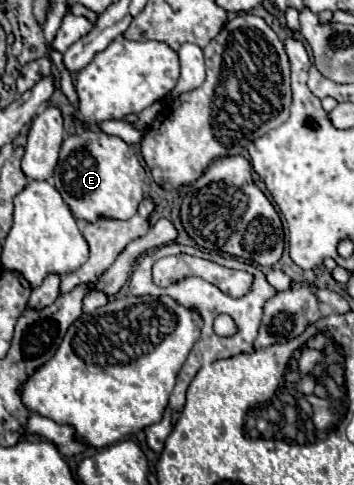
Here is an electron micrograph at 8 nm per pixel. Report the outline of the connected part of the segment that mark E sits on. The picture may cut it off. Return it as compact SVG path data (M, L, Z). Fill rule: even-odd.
M82 128L62 142L54 186L78 220L94 222L100 216L128 220L136 214L144 198L144 168L134 148L122 138L108 136L102 130Z

